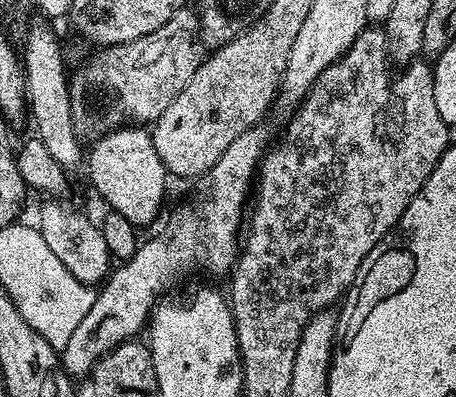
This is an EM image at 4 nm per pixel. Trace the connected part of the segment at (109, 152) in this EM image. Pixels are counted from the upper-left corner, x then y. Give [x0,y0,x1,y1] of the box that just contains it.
[88,124,166,228]

